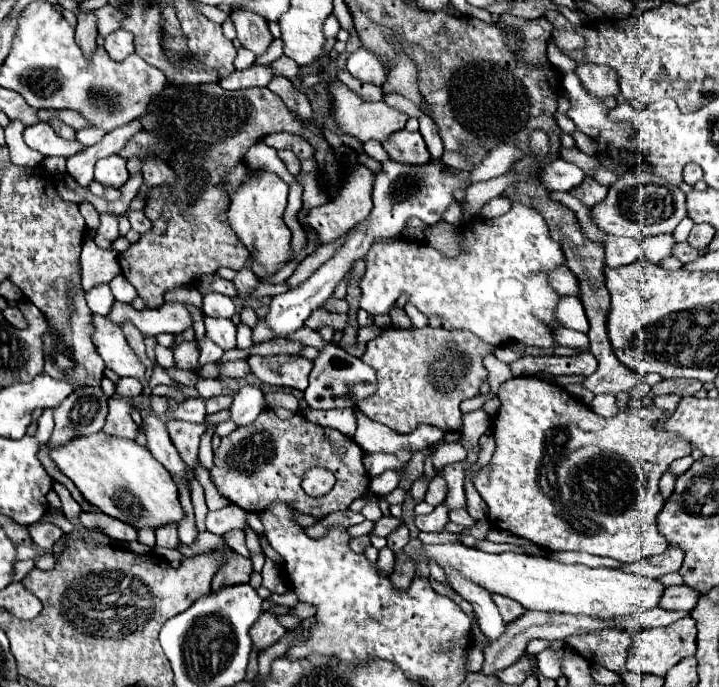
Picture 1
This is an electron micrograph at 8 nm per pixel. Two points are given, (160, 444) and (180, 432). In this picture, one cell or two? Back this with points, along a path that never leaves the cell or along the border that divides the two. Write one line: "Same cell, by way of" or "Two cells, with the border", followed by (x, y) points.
Two cells, with the border (167, 421), (167, 432), (170, 439), (188, 468)

